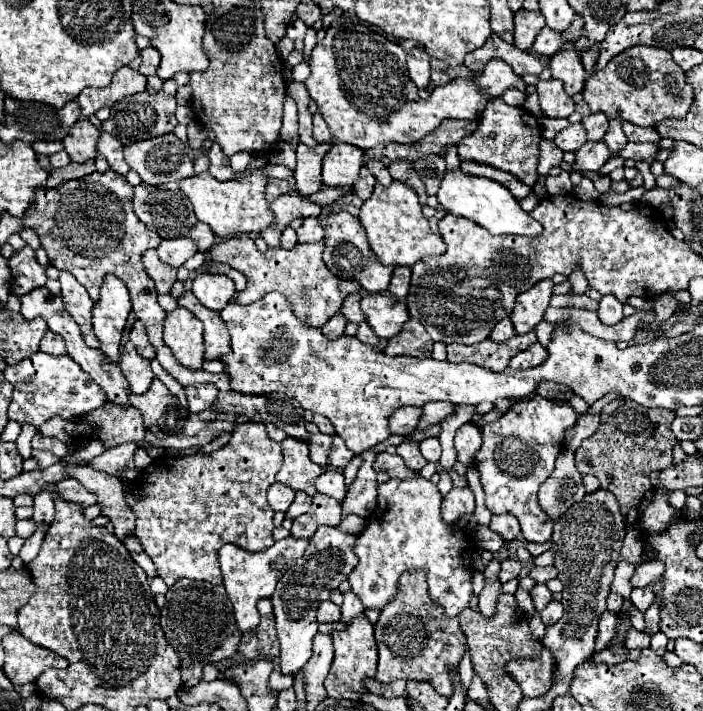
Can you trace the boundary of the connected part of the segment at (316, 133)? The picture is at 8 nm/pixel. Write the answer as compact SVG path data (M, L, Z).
M319 113L313 117L313 137L317 143L327 143L333 139L327 129L327 123L323 121L323 117L319 117Z

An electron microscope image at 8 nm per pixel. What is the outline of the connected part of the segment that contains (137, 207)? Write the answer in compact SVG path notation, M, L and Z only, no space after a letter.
M143 183L137 185L133 189L133 211L139 221L143 221L151 231L159 233L163 239L187 235L191 225L195 225L195 221L197 221L193 209L191 209L191 203L187 201L187 197L183 197L177 183L167 183L167 185L157 185L157 187L143 185Z

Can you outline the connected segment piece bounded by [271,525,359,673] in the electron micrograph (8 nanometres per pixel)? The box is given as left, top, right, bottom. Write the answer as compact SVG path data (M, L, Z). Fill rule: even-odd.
M337 527L317 529L315 537L311 539L309 547L305 549L303 557L297 559L297 563L287 569L287 573L279 579L279 585L271 597L275 623L277 623L277 635L281 643L281 655L279 655L279 667L283 673L297 673L311 657L313 653L313 637L317 633L317 621L315 613L321 601L329 599L329 591L339 587L341 581L349 577L349 573L359 563L359 557L355 557L355 541L357 535L345 533Z

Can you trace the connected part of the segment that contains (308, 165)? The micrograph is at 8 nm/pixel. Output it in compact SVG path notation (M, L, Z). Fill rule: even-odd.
M299 143L297 147L297 167L295 167L295 187L301 197L309 197L317 193L323 185L321 181L321 161L331 145L317 145L317 147L307 147Z

